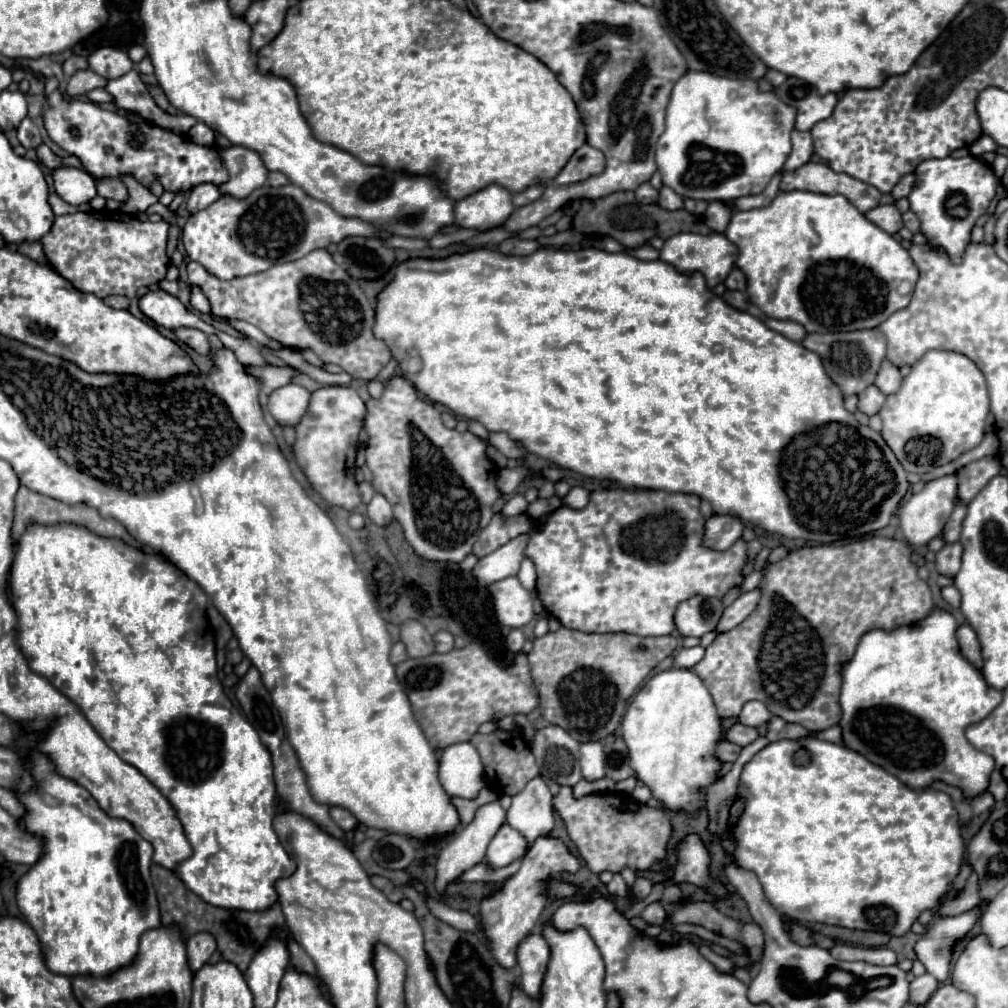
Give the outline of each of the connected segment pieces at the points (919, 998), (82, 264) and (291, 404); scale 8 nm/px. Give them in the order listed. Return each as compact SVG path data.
M922 974L910 984L910 1002L914 1004L926 1004L928 998L938 990L940 982L932 978L932 974Z
M92 210L92 212L74 212L64 216L54 216L54 224L48 234L42 236L42 250L48 264L64 276L68 282L74 284L80 292L96 294L98 298L106 298L112 294L122 294L128 298L136 296L140 286L152 286L166 276L168 270L168 232L170 224L166 220L160 222L140 222L134 214L126 214L120 210Z
M288 384L270 394L268 412L274 416L278 424L294 426L306 412L308 400L310 400L310 392L306 388L298 384Z

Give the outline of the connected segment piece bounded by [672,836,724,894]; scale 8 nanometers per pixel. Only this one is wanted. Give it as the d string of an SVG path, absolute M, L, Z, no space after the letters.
M688 836L678 846L678 866L674 870L672 882L674 884L688 882L688 884L696 884L696 886L706 886L712 892L722 894L724 888L720 884L712 882L708 864L710 864L708 848L702 844L702 840L698 836Z

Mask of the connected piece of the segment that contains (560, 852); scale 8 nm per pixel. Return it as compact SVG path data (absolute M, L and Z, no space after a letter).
M550 834L540 836L526 852L520 870L512 878L508 878L500 890L496 890L490 898L482 902L480 906L482 928L484 928L486 938L490 940L490 952L502 968L516 966L516 946L520 946L520 942L530 934L536 920L544 912L548 904L546 892L548 892L550 880L560 876L560 872L576 874L580 868L582 868L580 858L574 856L560 838L550 836Z

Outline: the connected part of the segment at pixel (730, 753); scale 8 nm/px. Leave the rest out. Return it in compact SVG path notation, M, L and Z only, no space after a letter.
M720 740L718 748L716 748L716 756L722 760L722 762L734 762L742 752L742 746L736 746L728 740Z

